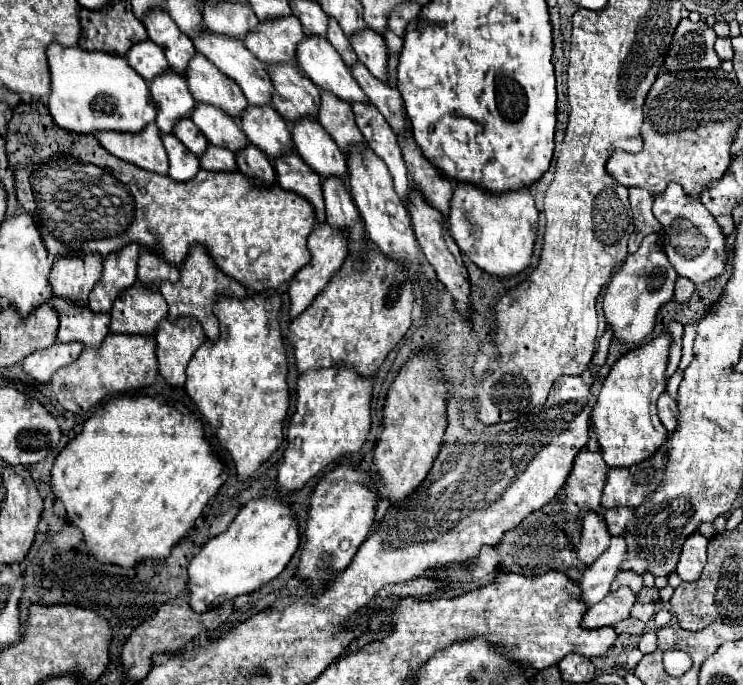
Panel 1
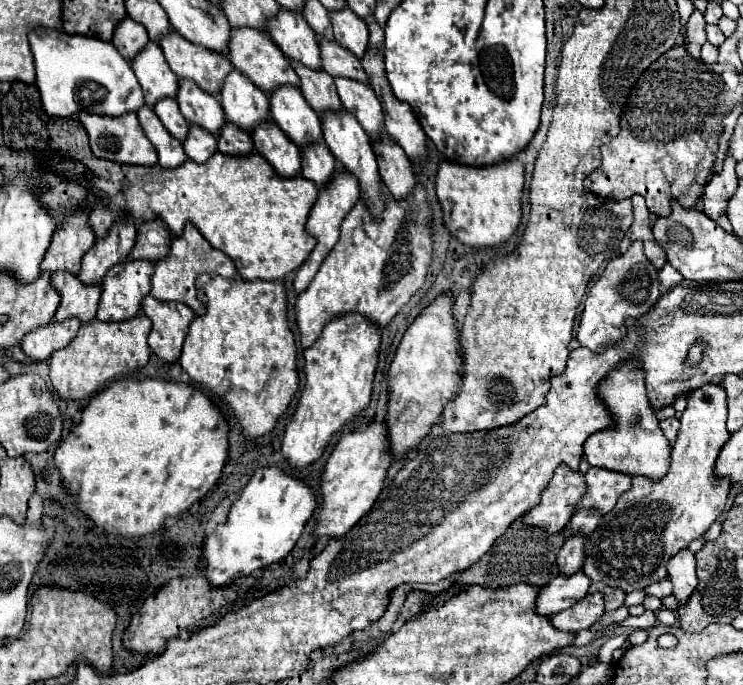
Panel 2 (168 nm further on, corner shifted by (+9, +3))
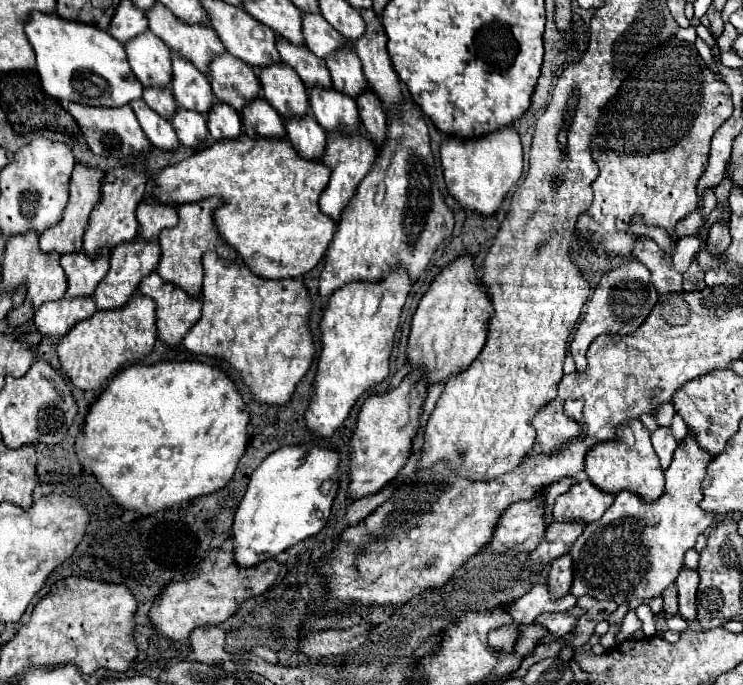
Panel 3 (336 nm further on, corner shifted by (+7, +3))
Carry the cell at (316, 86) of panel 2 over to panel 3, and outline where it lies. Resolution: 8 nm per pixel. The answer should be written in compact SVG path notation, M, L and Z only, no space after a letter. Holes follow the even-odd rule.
M278 39L276 41L278 53L282 57L284 63L288 63L302 79L302 83L310 89L310 87L322 87L322 89L332 89L332 79L330 79L330 71L324 63L324 59L318 59L312 51L308 51L306 47L298 47L288 43L286 39Z

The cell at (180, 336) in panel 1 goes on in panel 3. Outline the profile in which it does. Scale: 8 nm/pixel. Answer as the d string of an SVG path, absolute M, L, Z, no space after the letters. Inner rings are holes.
M156 271L146 277L138 289L156 303L158 339L170 347L178 347L186 331L200 319L202 299L190 297L182 289L164 283Z

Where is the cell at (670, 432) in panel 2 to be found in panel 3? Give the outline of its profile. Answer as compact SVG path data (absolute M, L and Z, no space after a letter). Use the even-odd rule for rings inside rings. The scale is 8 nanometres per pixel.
M658 427L654 433L652 433L652 445L660 457L660 465L662 469L666 469L672 461L672 455L674 455L674 449L678 447L678 441L674 439L672 435L672 429L670 427Z

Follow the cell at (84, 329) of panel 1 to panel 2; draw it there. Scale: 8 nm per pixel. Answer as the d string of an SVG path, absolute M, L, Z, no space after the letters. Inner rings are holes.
M54 271L52 285L58 289L62 301L54 315L56 321L78 317L82 323L88 323L96 317L98 299L100 299L100 285L84 285L78 275L70 271Z

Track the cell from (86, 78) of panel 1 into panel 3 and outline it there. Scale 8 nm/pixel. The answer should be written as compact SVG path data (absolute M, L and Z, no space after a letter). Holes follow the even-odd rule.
M32 13L28 23L26 23L26 35L28 41L36 53L36 65L38 65L38 75L42 81L42 89L46 91L48 97L56 101L72 101L88 107L122 107L132 103L134 99L142 99L144 87L138 83L136 75L130 71L124 45L116 41L108 31L102 31L94 25L84 25L84 23L70 23L60 19L58 15L44 15L44 13Z

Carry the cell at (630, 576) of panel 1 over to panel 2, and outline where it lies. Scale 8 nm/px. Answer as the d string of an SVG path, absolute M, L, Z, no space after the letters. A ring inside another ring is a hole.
M592 583L590 585L590 593L602 593L604 595L604 605L606 605L606 611L612 611L612 609L618 609L624 605L624 591L616 591L604 583Z

